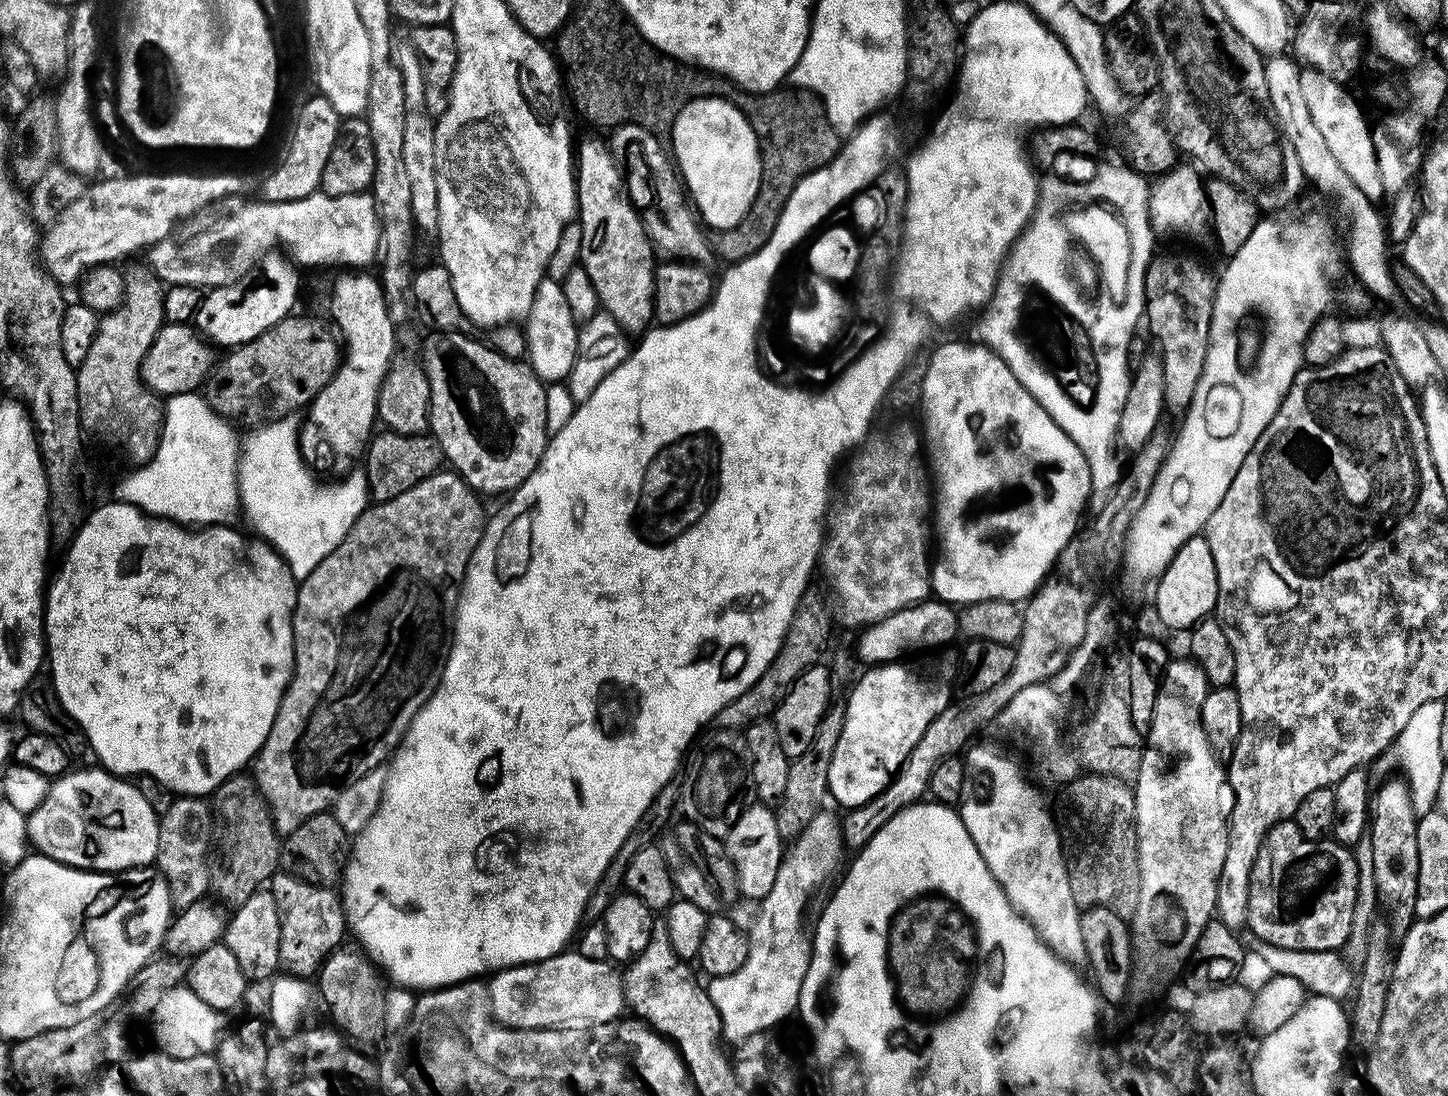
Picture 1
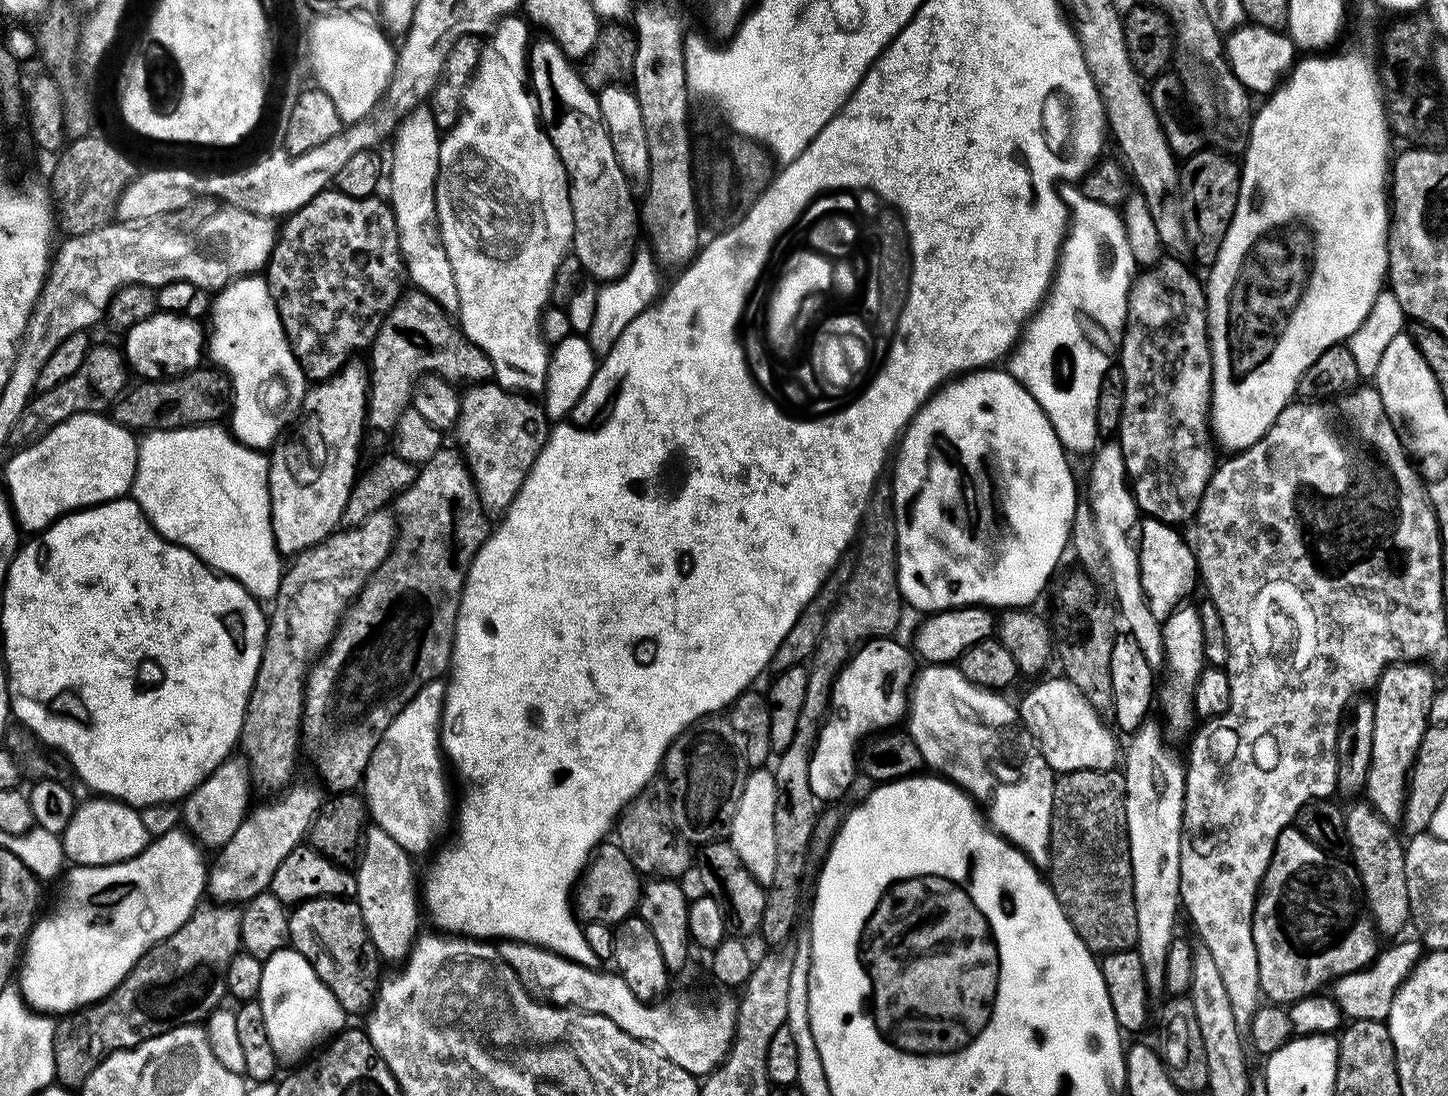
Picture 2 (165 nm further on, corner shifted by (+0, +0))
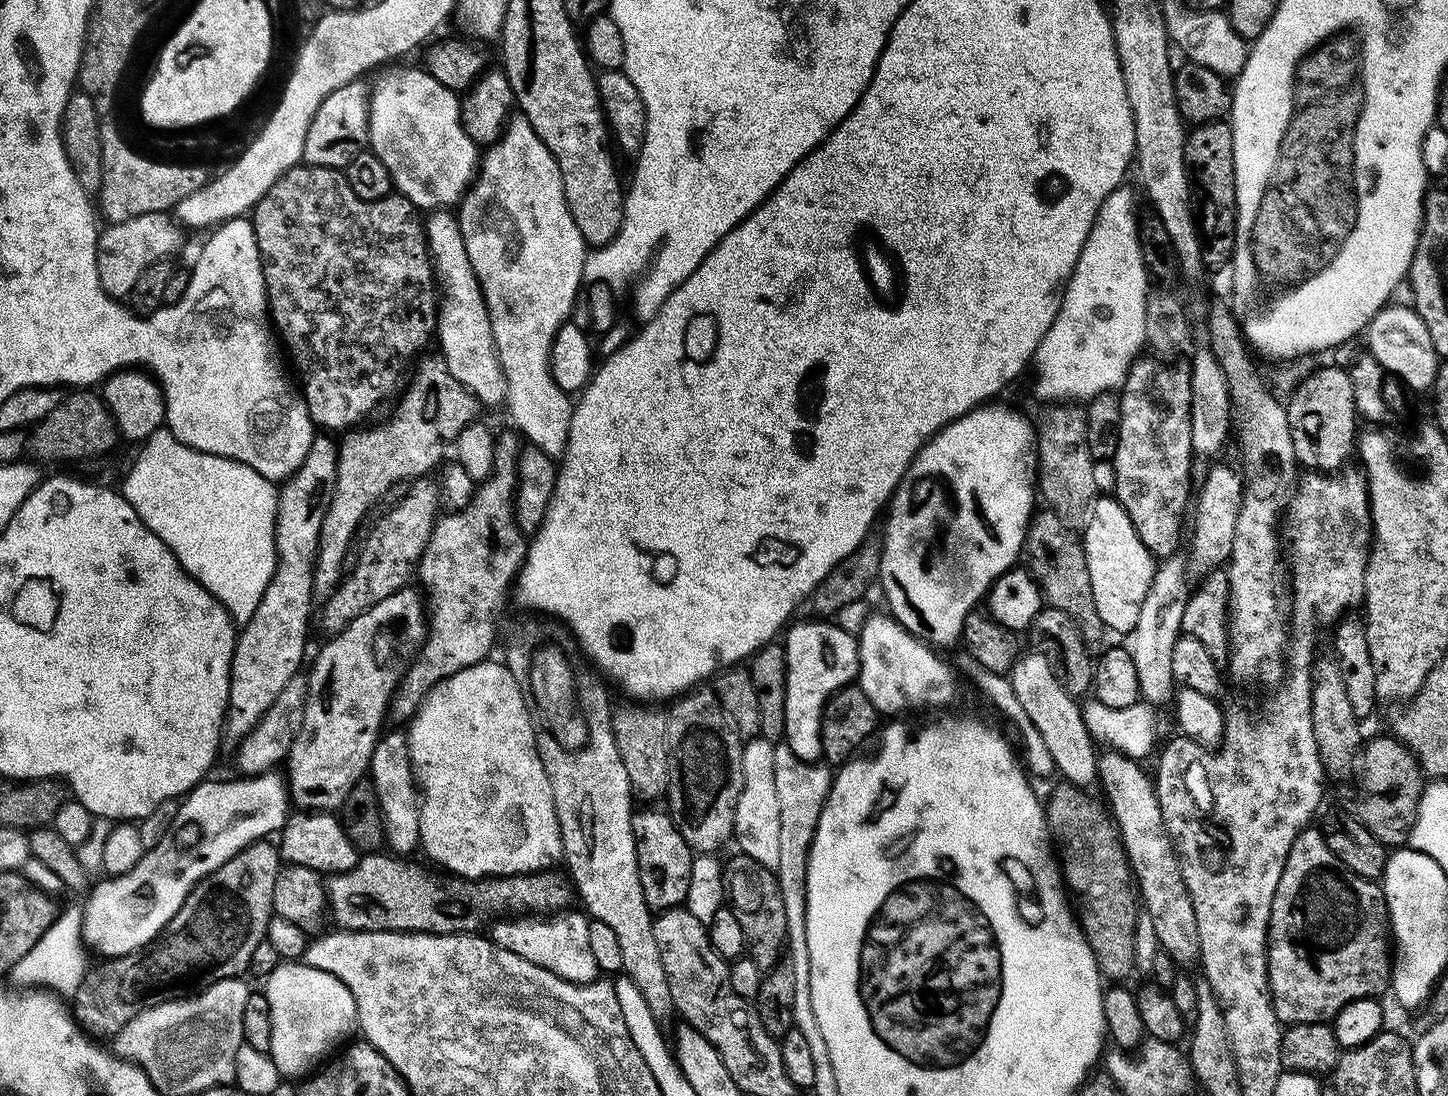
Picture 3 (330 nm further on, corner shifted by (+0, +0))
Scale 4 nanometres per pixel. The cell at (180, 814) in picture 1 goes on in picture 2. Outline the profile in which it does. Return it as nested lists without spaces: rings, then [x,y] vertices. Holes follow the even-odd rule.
[[[228,758],[219,764],[214,771],[203,780],[198,787],[189,792],[182,801],[184,807],[184,824],[193,840],[205,849],[219,850],[238,830],[246,813],[249,811],[248,788],[250,777],[243,759]]]

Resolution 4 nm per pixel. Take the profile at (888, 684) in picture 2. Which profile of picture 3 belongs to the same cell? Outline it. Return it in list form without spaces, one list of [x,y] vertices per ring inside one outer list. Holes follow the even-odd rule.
[[[820,618],[793,623],[783,633],[786,654],[786,722],[783,743],[809,762],[821,759],[820,719],[824,706],[840,688],[849,687],[860,675],[860,645],[844,628]]]

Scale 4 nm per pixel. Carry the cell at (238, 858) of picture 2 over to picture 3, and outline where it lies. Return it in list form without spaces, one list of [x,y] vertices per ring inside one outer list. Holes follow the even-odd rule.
[[[415,587],[399,588],[390,598],[382,598],[370,610],[358,614],[340,632],[335,633],[320,648],[312,673],[307,673],[308,697],[304,713],[296,727],[296,737],[288,751],[286,783],[291,803],[297,809],[309,812],[331,812],[343,809],[350,790],[365,779],[372,763],[374,746],[379,742],[386,724],[388,705],[392,695],[412,662],[423,639],[428,635],[426,600]]]

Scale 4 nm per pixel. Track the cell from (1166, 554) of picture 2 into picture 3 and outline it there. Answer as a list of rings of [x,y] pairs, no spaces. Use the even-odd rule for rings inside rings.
[[[1101,495],[1092,505],[1088,524],[1082,531],[1082,543],[1086,566],[1090,570],[1094,606],[1101,625],[1116,632],[1131,633],[1138,622],[1138,610],[1152,585],[1158,567],[1157,557],[1142,546],[1142,538],[1138,538],[1134,522],[1130,522],[1124,507],[1111,495]]]

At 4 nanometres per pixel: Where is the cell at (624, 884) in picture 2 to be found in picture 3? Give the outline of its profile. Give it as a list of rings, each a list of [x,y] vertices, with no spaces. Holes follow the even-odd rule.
[[[364,854],[361,855],[360,861],[354,866],[354,870],[346,870],[329,875],[326,880],[326,908],[332,911],[332,920],[337,929],[346,932],[429,932],[430,934],[438,934],[439,936],[459,936],[461,934],[472,934],[477,931],[476,928],[483,920],[491,921],[493,919],[492,912],[500,912],[496,914],[551,914],[567,909],[571,900],[574,900],[574,892],[570,887],[569,881],[563,875],[559,876],[559,871],[545,870],[542,872],[528,872],[525,876],[493,876],[483,880],[470,880],[467,878],[448,878],[452,880],[439,880],[436,876],[427,876],[422,869],[414,864],[407,864],[407,859],[397,858],[395,855],[387,854]]]

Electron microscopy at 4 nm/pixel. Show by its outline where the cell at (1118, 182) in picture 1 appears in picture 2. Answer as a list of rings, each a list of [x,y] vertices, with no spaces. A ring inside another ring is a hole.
[[[1074,186],[1063,187],[1060,193],[1061,200],[1069,210],[1069,229],[1061,244],[1056,274],[1042,307],[1028,321],[1016,341],[1006,368],[1038,402],[1052,423],[1060,445],[1072,454],[1088,454],[1098,444],[1096,421],[1092,418],[1096,386],[1100,375],[1113,367],[1114,353],[1124,337],[1124,326],[1128,323],[1128,292],[1132,289],[1138,265],[1134,254],[1130,254],[1124,219],[1115,209],[1091,201]],[[1104,251],[1108,251],[1108,268],[1104,265]],[[1066,340],[1074,360],[1082,362],[1082,376],[1078,378],[1086,378],[1088,370],[1092,384],[1092,390],[1088,392],[1092,394],[1086,398],[1060,392],[1056,386],[1052,386],[1052,354]]]

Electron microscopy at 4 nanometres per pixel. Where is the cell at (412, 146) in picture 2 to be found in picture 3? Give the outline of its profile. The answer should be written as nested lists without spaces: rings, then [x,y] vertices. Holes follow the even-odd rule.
[[[432,210],[423,221],[424,240],[428,243],[428,257],[432,260],[432,275],[438,289],[435,343],[440,343],[439,355],[443,356],[450,374],[462,382],[480,401],[481,405],[505,403],[506,382],[500,359],[493,344],[490,314],[462,242],[459,219],[448,210]]]

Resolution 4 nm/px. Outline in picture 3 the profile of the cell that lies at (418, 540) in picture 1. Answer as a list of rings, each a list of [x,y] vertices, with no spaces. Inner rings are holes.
[[[516,430],[510,432],[499,433],[498,439],[495,441],[496,449],[494,450],[493,470],[489,474],[488,479],[483,481],[473,492],[470,502],[462,510],[457,512],[445,511],[443,515],[437,519],[434,530],[430,534],[430,542],[426,546],[426,550],[422,554],[419,564],[416,565],[415,575],[420,576],[419,587],[422,589],[423,595],[426,597],[426,623],[428,625],[428,635],[424,637],[417,653],[412,657],[411,664],[408,665],[404,676],[400,680],[400,684],[396,688],[396,693],[392,695],[392,703],[388,705],[387,719],[389,721],[397,720],[398,723],[405,725],[411,721],[416,714],[416,709],[420,707],[420,701],[424,699],[424,695],[431,690],[438,682],[442,682],[446,678],[450,678],[454,674],[458,674],[458,670],[462,670],[466,666],[474,666],[478,662],[489,659],[493,655],[492,643],[496,640],[496,623],[500,620],[500,611],[504,608],[504,603],[510,600],[510,589],[513,587],[514,581],[520,574],[520,567],[524,565],[524,557],[528,555],[529,541],[526,539],[523,530],[518,526],[516,521],[516,479],[518,478],[518,466],[516,461],[520,459],[520,450],[522,447],[522,436]]]

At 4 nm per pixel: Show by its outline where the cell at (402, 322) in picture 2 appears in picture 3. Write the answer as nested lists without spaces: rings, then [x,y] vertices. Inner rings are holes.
[[[421,355],[415,361],[410,379],[395,401],[396,409],[389,420],[373,428],[349,431],[343,437],[345,440],[339,441],[338,478],[334,482],[330,510],[326,510],[326,518],[322,518],[322,534],[314,566],[312,594],[317,601],[328,600],[339,586],[343,577],[342,558],[350,542],[357,539],[356,527],[363,522],[364,515],[379,500],[385,499],[395,483],[429,475],[433,471],[431,468],[435,469],[445,459],[444,451],[448,452],[462,430],[477,419],[476,411],[481,411],[480,401],[458,382],[458,378],[454,378],[454,374],[450,374],[443,356],[428,355]]]

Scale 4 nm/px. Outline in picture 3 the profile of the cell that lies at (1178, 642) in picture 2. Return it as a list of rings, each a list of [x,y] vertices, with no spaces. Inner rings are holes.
[[[1216,464],[1208,472],[1204,485],[1199,485],[1198,497],[1194,502],[1196,521],[1191,521],[1192,549],[1186,552],[1186,568],[1193,577],[1203,578],[1209,572],[1227,565],[1234,550],[1234,530],[1238,523],[1238,510],[1242,506],[1244,481],[1241,473],[1228,464]]]

